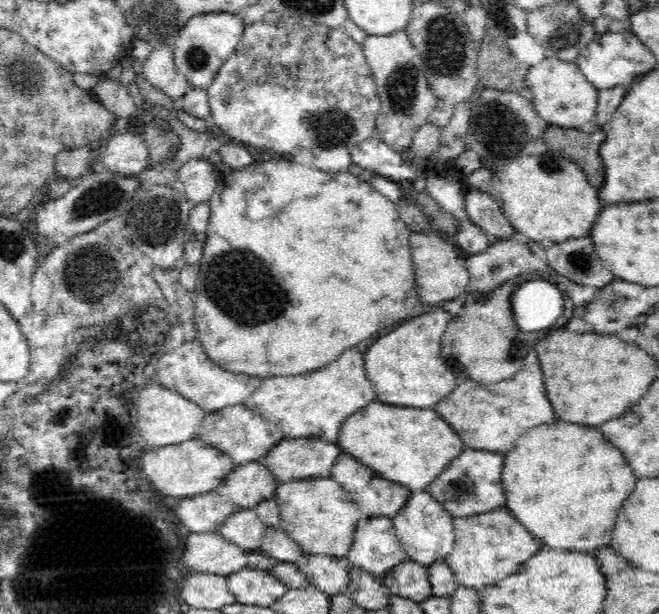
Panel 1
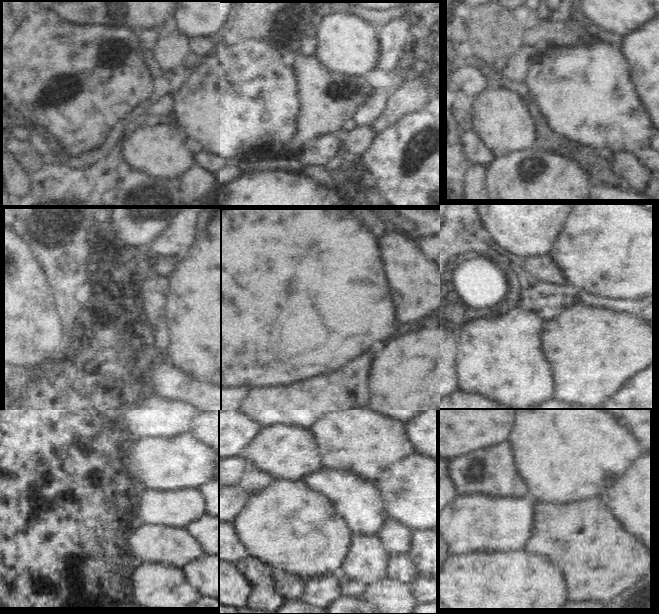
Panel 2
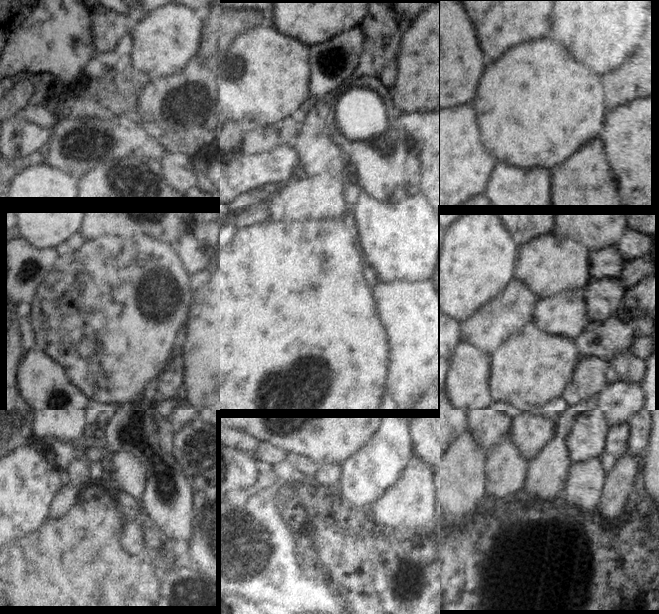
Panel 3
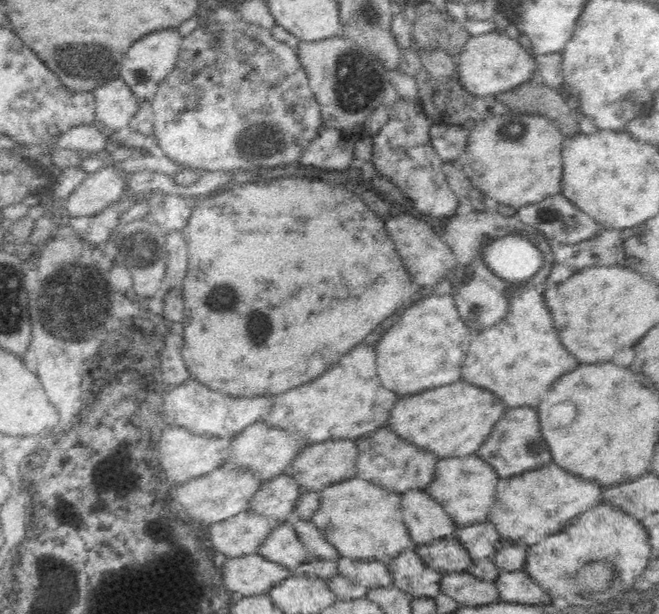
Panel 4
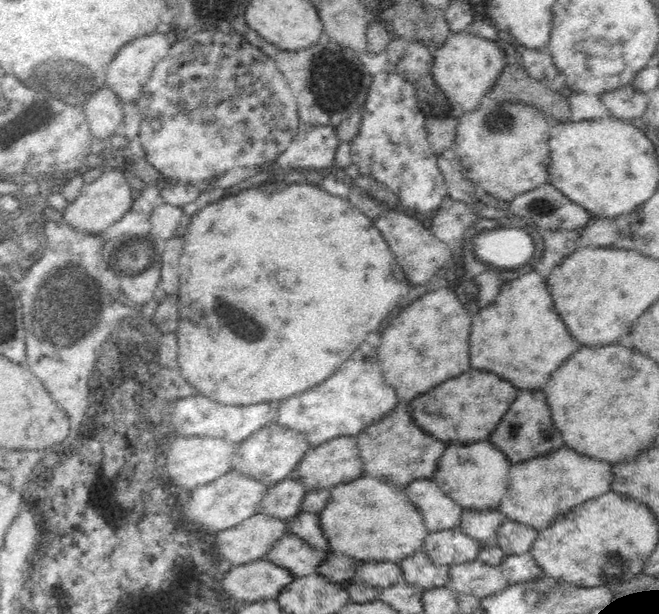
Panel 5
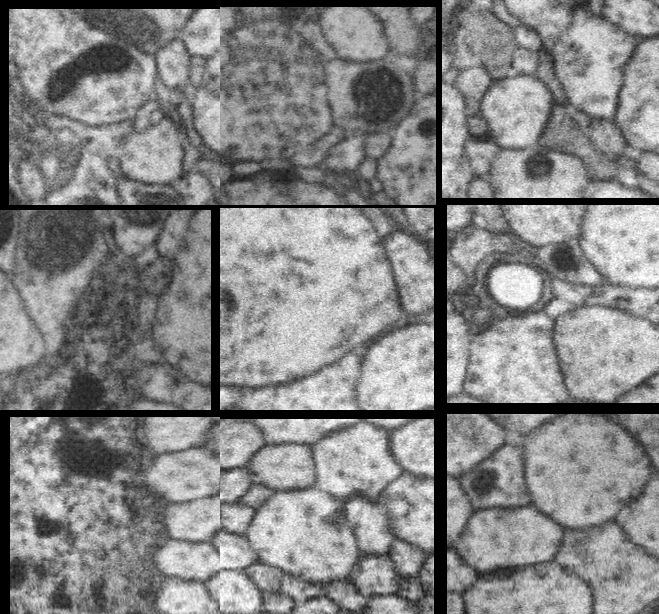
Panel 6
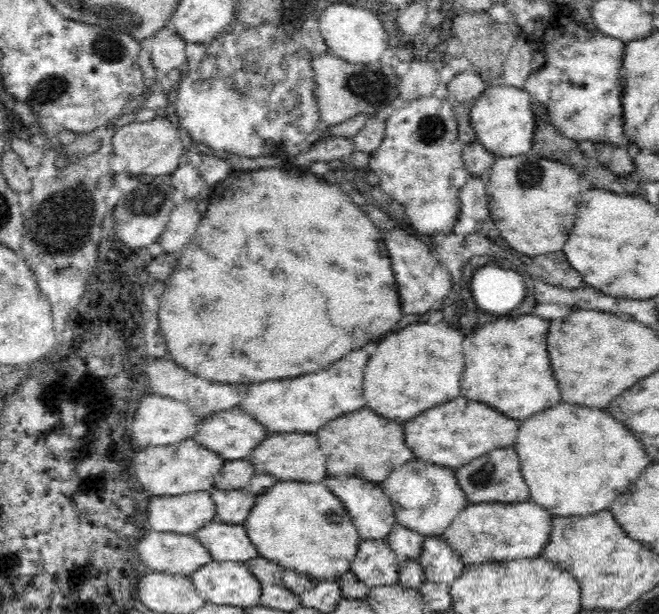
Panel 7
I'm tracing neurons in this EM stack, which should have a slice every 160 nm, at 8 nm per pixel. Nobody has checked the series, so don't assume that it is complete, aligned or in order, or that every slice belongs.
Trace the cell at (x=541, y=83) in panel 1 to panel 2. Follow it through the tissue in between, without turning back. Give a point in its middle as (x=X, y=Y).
(x=500, y=117)

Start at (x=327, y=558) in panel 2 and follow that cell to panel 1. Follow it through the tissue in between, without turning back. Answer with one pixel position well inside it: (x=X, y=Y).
(x=317, y=515)

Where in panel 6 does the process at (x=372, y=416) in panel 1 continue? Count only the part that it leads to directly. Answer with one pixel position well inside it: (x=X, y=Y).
(x=453, y=441)

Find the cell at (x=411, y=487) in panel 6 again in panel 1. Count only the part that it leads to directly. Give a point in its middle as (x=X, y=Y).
(x=426, y=531)

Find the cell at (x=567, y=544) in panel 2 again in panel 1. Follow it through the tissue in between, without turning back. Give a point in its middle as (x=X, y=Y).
(x=634, y=595)

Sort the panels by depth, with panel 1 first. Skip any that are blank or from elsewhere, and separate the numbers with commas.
1, 3, 4, 5, 6, 7, 2

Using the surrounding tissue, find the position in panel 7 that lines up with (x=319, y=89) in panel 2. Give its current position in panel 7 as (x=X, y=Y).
(x=319, y=87)

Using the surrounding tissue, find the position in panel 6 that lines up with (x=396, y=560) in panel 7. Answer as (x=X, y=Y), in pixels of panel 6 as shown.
(x=391, y=569)

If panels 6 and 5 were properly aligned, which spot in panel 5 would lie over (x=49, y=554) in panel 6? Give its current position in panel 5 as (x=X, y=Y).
(x=110, y=613)

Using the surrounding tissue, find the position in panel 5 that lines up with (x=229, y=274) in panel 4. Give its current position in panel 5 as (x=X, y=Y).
(x=228, y=280)

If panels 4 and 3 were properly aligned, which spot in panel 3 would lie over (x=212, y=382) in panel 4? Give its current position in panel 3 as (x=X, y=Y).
(x=354, y=453)

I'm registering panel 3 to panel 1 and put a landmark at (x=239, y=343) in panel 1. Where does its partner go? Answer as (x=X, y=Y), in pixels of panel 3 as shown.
(x=345, y=402)

